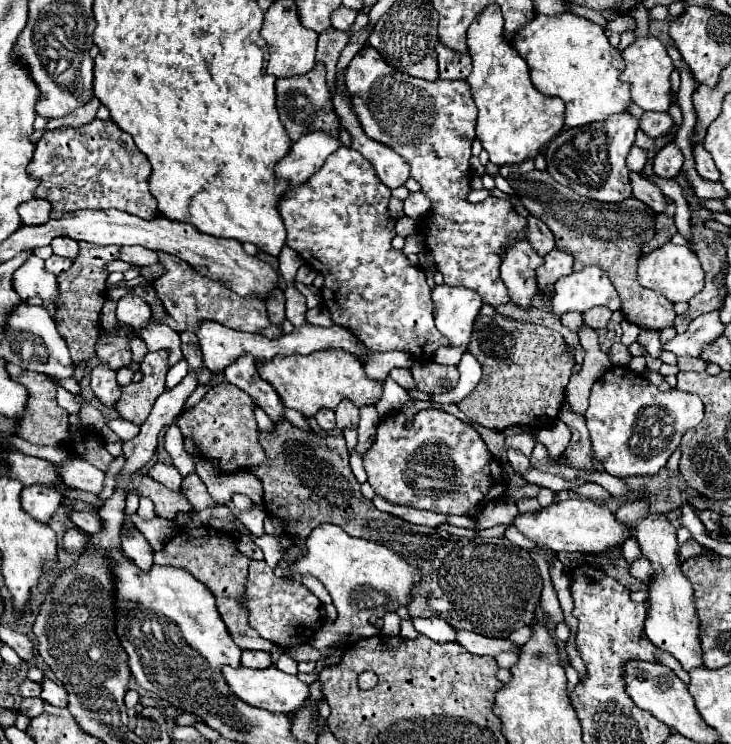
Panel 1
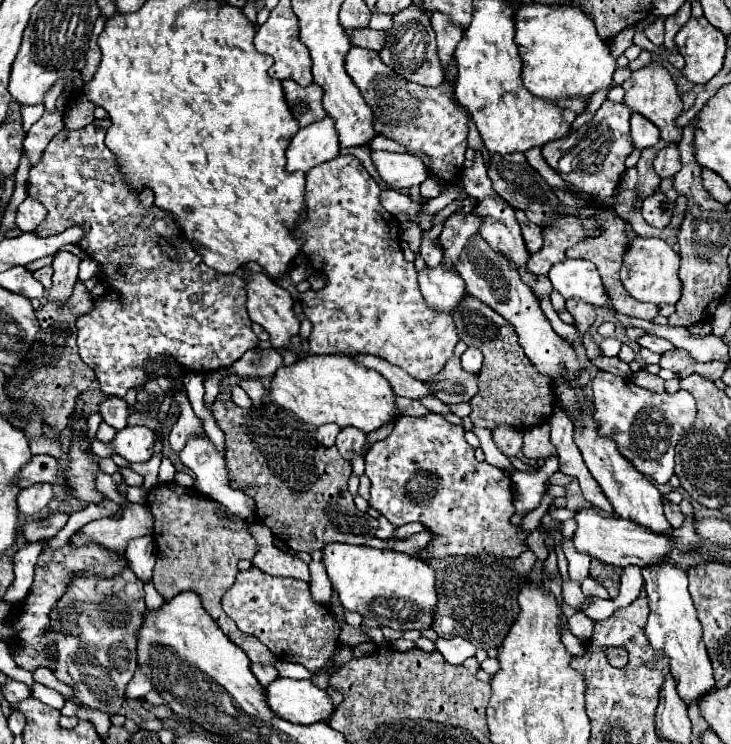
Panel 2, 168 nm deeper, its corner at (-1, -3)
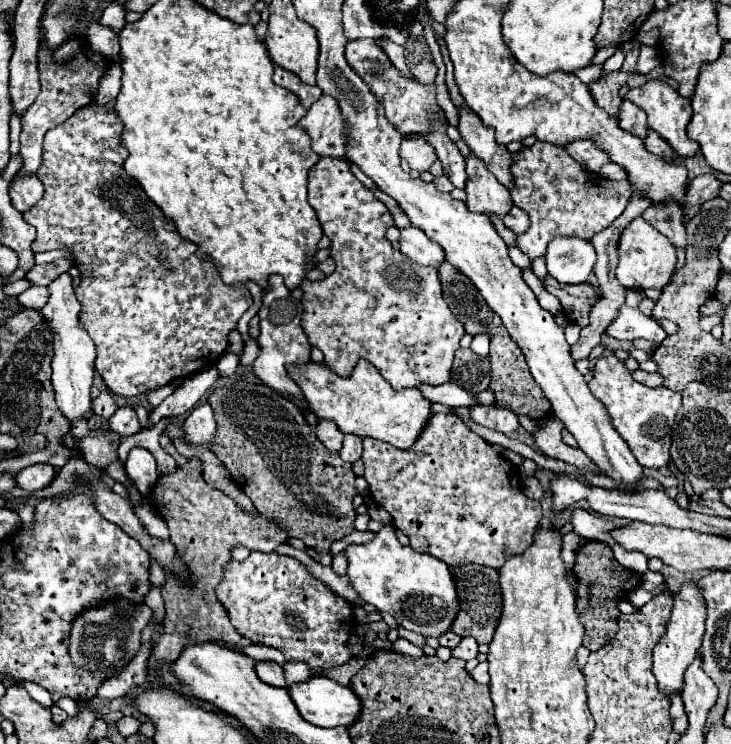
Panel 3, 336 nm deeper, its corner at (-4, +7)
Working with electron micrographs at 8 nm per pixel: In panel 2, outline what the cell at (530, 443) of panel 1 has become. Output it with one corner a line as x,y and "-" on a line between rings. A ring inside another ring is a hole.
544,422
540,426
534,426
532,430
524,432
522,454
526,458
532,458
532,460
548,458
548,456
556,454
556,448
550,442
550,424
548,422

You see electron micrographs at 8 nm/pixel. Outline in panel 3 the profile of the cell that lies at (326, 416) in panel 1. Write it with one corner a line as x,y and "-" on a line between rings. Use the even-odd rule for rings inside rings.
321,420
317,424
317,438
329,448
329,450
337,450
343,444
343,434
339,434
339,430
335,428
335,424
331,424
329,420

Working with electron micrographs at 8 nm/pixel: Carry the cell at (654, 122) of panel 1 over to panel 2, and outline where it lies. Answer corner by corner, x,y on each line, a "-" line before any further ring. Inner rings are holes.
636,112
632,114
632,120
630,120
630,134
632,134
634,148
640,148
640,150
654,146
660,138
660,130
648,118

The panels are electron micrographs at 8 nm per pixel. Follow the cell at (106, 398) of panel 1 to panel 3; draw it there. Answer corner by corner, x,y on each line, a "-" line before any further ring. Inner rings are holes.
117,408
117,412
109,420
109,428
119,436
131,436
141,432
141,424
133,408

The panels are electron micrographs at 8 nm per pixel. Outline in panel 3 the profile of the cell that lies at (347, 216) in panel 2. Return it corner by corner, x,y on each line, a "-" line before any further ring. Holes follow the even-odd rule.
321,158
309,172
309,204
317,212
325,236
331,238
331,258
337,268
321,282
303,280
303,318
301,326
309,342
323,352
323,364
337,376
351,376
359,360
367,360
391,384
391,388
413,388
419,384
445,384
451,380
451,368
459,340
465,330
451,312
441,294
437,270
409,262
399,250
385,240
385,230
393,226
393,218
383,202
365,188
351,172
349,164
335,158

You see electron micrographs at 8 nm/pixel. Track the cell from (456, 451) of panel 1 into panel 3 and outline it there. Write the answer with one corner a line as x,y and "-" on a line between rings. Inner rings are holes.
435,414
431,424
421,432
419,440
409,450
395,450
381,440
363,438
363,464
365,480
371,498
377,506
393,516
393,526
405,532
411,548
443,560
447,566
479,564
487,568
501,568
503,560
513,552
523,552
531,544
535,530
541,522
541,504
529,500
521,490
517,468
491,448
481,436
471,432
467,424
453,414

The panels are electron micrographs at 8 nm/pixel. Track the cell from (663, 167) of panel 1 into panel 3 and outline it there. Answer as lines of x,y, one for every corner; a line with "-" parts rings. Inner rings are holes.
647,130
647,138
643,142
645,142
645,148
655,156
661,156
661,158
673,158
675,156
675,152
671,152
671,146
653,130

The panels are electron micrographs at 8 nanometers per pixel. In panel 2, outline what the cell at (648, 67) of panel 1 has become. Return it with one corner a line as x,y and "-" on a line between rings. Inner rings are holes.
650,62
648,66
632,72
632,76
622,84
626,96
624,96
624,104
630,106
632,112
638,112
646,118
650,118
658,128
660,128
660,136
668,142
678,142
682,138
682,130
676,128
674,120
682,110
682,100
680,94
676,90
676,84
672,80
672,74
668,72
668,68
660,62

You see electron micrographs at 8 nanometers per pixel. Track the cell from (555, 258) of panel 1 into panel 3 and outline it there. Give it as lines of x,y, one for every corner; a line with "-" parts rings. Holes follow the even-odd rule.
535,142
531,148
521,148
511,156
511,174
513,174
513,190
511,200
517,208
525,210
529,216
527,232
517,236
517,246
531,260
543,256
547,244
555,236
579,236
591,240
593,234
605,230
621,212
627,208
631,200
631,186
625,180
607,180
595,172
587,172
579,162
575,162
565,148
555,148
553,144

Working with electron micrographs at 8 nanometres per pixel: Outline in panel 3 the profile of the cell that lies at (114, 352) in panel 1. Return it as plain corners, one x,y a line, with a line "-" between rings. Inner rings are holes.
91,102
89,106
79,108
61,126
55,126
53,130
49,130
45,134
45,140
43,140
43,156
41,156
41,166
37,170
37,176
39,176
39,180
45,186
45,194
43,194
43,198
33,208
29,208
27,212
23,212
23,220
27,224
35,226
35,230
37,230
37,236
35,236
35,240
31,244
33,252
59,250
63,246
71,252
73,264
77,266
79,276
81,276
81,284
75,288
77,300
81,302
79,322
89,332
89,336
91,336
91,340
95,342
95,348
97,348
95,370
103,376
105,384
109,386
109,390
113,394
119,394
119,396
137,396
137,394
143,394
147,390
171,384
177,378
187,378
187,376
197,374
201,370
213,368
217,364
217,360
225,354
227,346
229,346
227,334
237,328
237,320
253,304
253,298
251,298
249,290
243,284
229,284
229,286
223,284
223,280
219,280
217,268
213,264
209,264
209,262
205,262
205,260
201,260
201,258
195,256
197,246
191,244
189,240
183,240
179,236
175,224
157,208
157,204
143,192
143,188
131,176
127,176
127,172
123,170
123,162
127,158
127,150
121,146
121,134
123,134
123,124
121,124
121,120
119,120
119,116
115,112
115,104
113,102
109,102
105,106
99,106
97,102
-
177,248
187,248
185,254
179,258
181,266
177,264

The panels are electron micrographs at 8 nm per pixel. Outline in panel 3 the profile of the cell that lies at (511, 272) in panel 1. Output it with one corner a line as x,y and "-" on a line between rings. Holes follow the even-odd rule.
469,154
465,158
467,164
467,206
471,212
481,214
497,214
503,216
503,212
509,212
513,208
511,196
503,184
497,182
497,178
487,170
483,160
479,160
475,154

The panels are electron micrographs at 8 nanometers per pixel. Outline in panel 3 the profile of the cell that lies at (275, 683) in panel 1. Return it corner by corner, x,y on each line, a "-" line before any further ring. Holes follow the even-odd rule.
313,676
311,680
289,688
289,692
291,692
291,698
293,698
299,714
315,726
323,726
323,728
345,726
345,728
349,728
361,714
361,700
355,696
355,692
349,686
343,686
325,676

